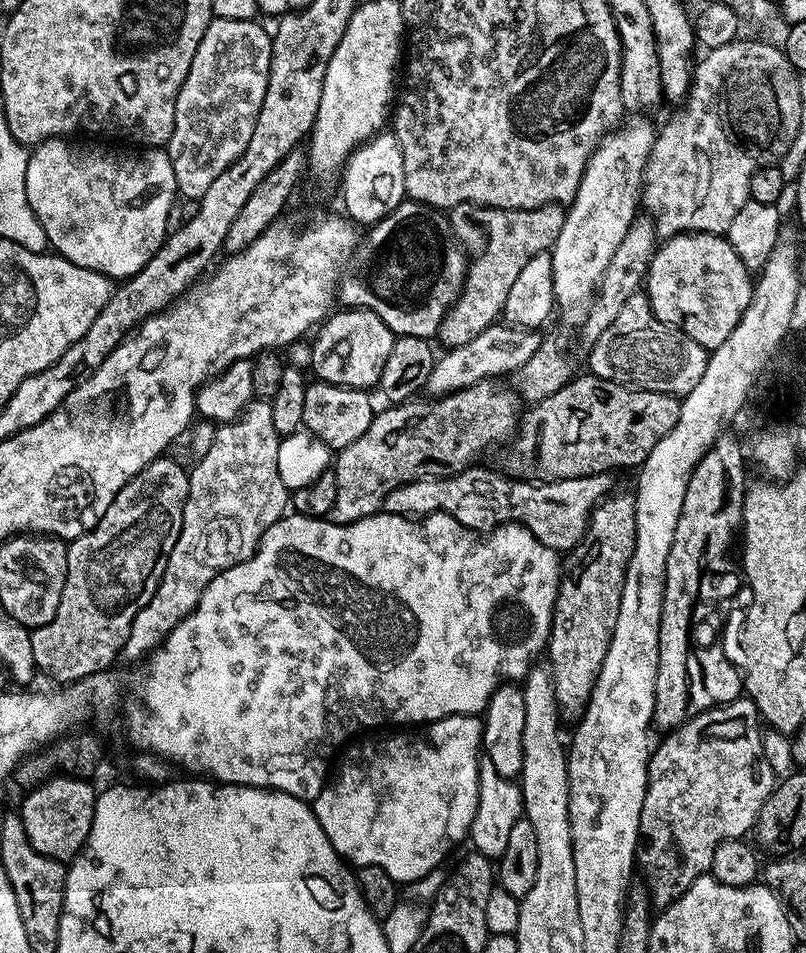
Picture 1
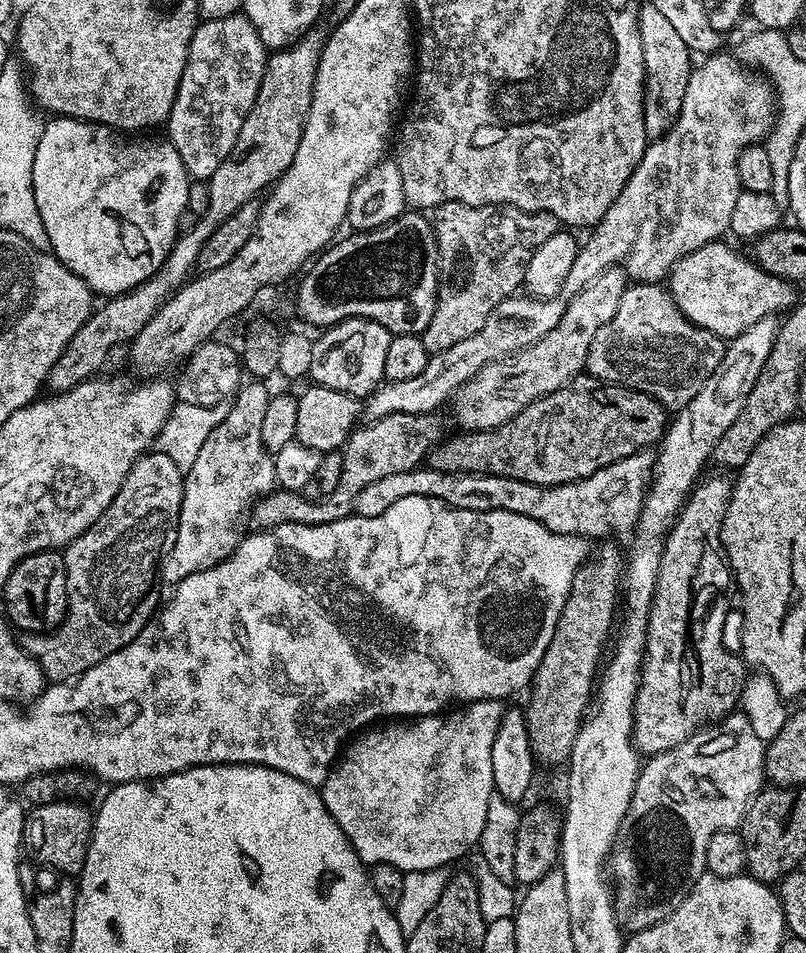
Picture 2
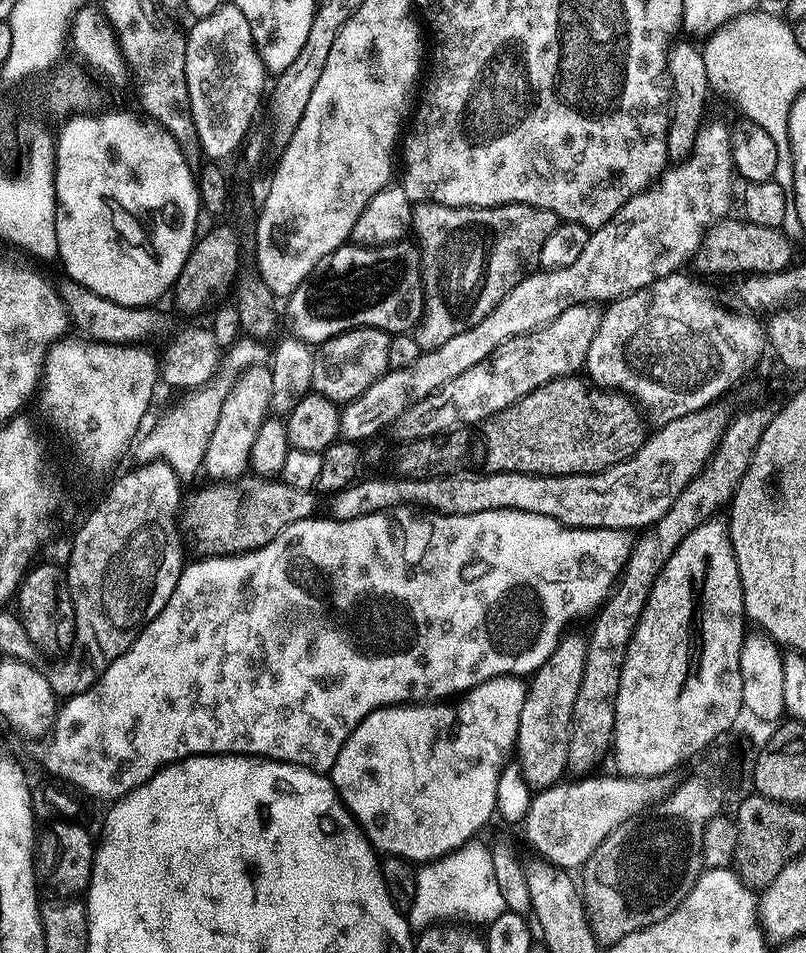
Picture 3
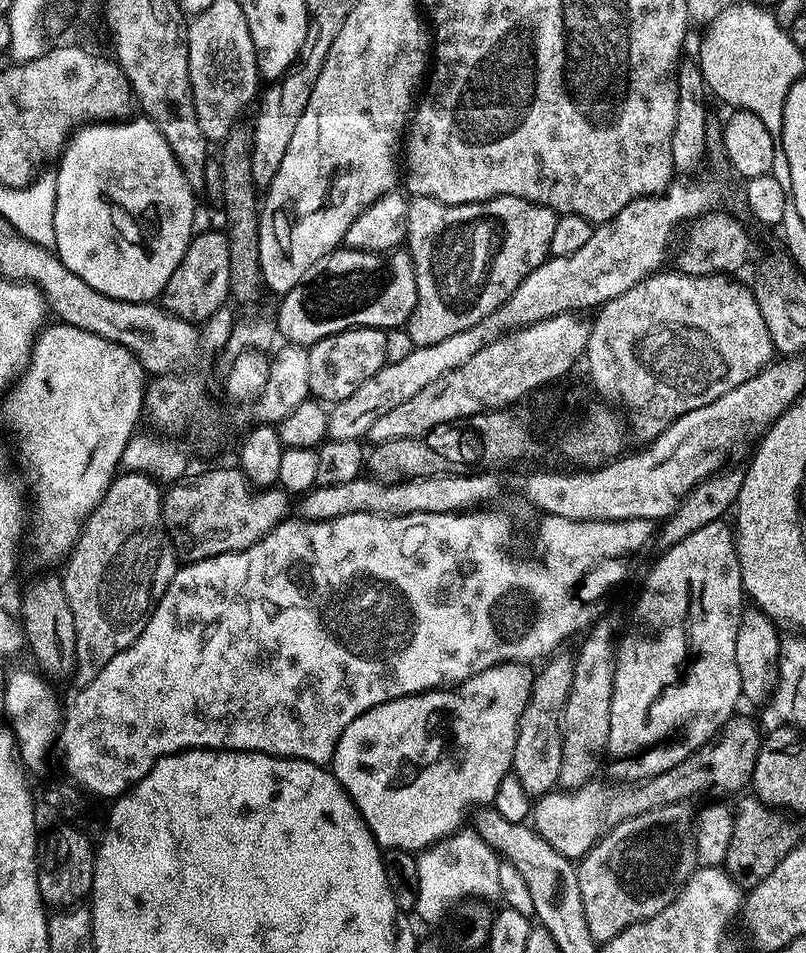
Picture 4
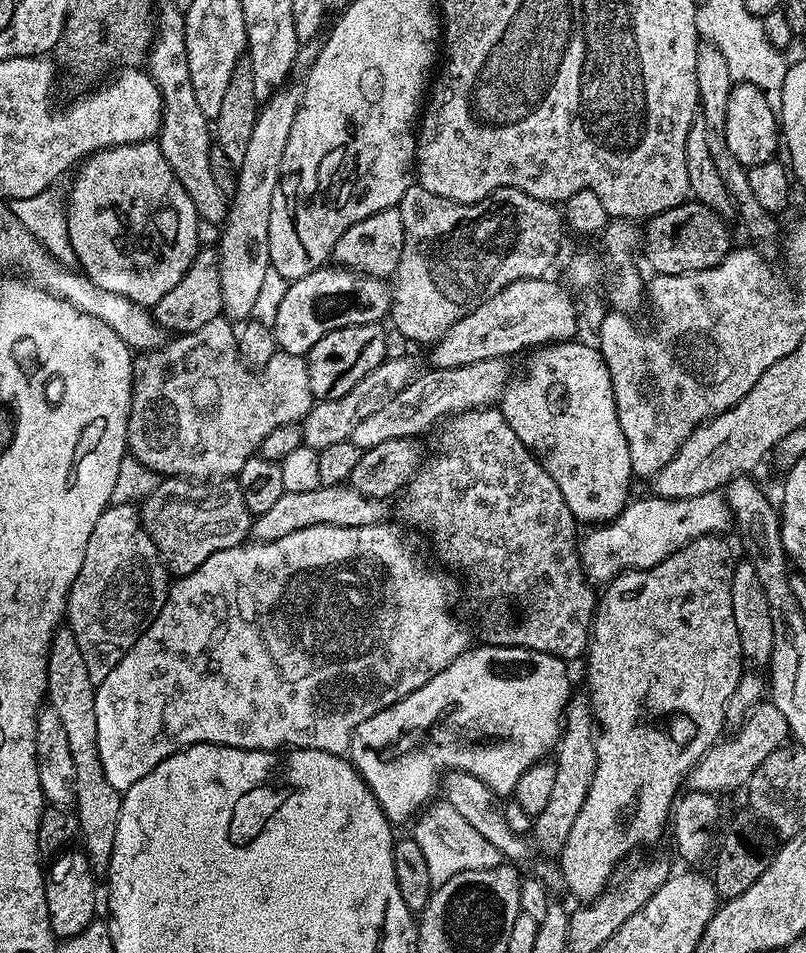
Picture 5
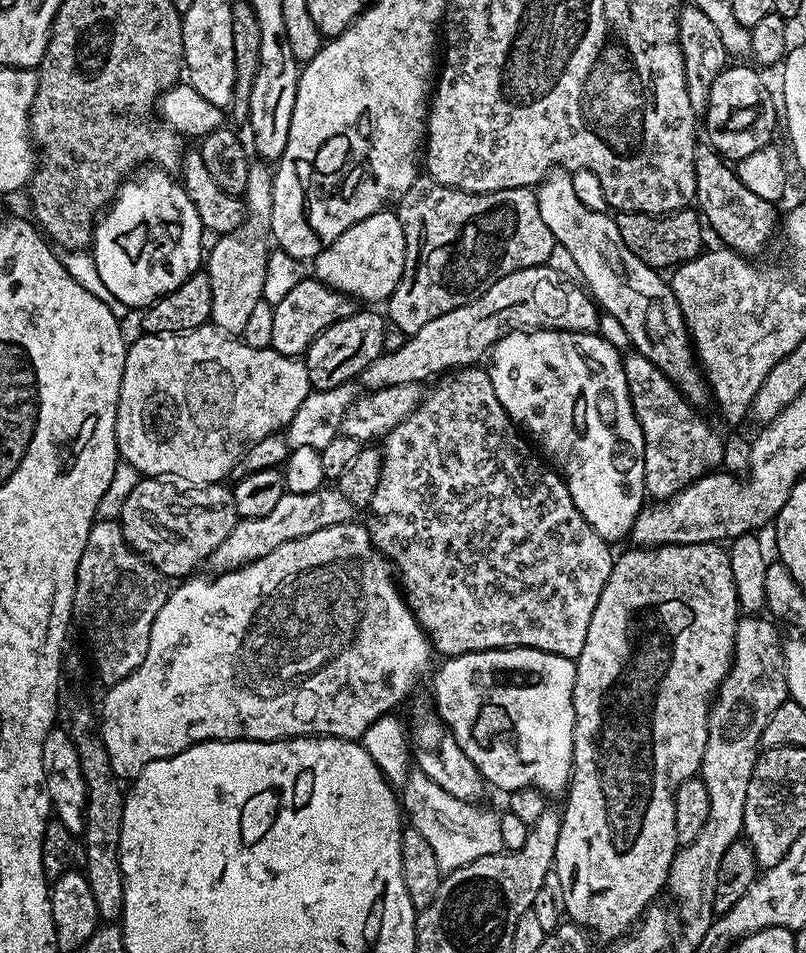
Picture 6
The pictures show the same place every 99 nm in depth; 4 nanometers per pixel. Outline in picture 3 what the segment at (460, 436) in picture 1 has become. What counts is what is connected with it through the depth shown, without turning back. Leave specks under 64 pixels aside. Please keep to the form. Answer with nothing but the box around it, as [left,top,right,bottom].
[182,478,317,557]

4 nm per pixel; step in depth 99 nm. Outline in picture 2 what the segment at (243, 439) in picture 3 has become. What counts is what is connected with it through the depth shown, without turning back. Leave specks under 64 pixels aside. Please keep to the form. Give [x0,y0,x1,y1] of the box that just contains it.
[162,382,277,586]

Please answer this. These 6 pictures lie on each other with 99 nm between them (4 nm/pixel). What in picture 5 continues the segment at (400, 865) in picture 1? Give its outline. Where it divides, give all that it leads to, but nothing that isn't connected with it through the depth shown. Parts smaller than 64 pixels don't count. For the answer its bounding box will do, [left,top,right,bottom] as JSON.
[350,647,574,825]

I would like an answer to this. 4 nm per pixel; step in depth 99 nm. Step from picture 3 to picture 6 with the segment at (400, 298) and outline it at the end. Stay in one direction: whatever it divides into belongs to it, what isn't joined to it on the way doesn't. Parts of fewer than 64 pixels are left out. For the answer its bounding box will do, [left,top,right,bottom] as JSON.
[272,278,358,357]

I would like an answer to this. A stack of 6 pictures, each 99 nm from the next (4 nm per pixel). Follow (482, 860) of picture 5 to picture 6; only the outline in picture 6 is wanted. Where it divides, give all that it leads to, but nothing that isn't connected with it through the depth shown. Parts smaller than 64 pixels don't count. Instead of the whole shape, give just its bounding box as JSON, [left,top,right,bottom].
[402,770,505,874]

